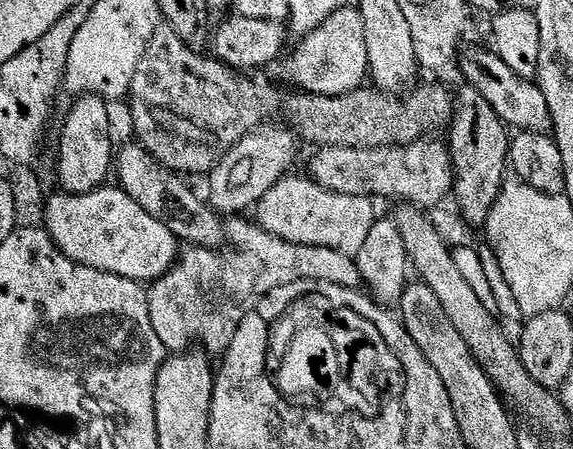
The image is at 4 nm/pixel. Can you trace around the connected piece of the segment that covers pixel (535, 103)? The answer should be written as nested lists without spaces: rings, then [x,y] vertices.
[[[471,46],[466,50],[467,47],[462,51],[461,61],[465,64],[467,74],[470,75],[474,93],[486,101],[493,108],[493,112],[497,112],[497,116],[504,124],[526,132],[547,134],[552,131],[549,104],[545,104],[545,92],[541,92],[538,84],[505,68],[505,62],[490,49],[482,50],[479,46]]]

